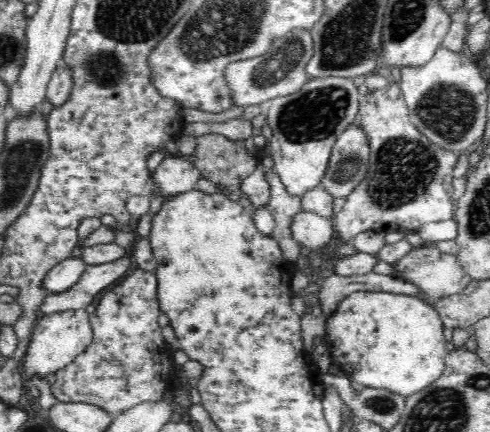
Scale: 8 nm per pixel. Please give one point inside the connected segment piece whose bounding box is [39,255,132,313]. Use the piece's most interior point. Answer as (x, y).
(95, 278)

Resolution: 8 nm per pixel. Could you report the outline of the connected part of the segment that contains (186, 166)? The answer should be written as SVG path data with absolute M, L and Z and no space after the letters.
M165 154L164 160L154 168L154 188L151 194L160 194L160 198L183 190L193 189L202 177L198 167L182 155Z

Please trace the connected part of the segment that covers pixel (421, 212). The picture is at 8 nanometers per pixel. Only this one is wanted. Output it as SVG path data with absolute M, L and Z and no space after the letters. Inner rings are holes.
M385 81L381 85L370 87L368 94L360 96L359 100L356 123L367 138L369 161L364 178L346 195L342 209L332 216L336 238L351 241L356 234L367 230L385 233L400 230L413 232L423 224L452 218L453 201L442 182L446 176L452 175L458 154L432 142L409 121L406 102L398 84Z

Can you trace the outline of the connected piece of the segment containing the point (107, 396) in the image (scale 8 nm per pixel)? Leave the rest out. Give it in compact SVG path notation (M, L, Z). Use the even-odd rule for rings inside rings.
M136 269L130 276L126 276L120 284L108 288L100 300L96 311L90 315L92 329L91 343L84 352L77 354L69 363L58 367L50 379L50 394L59 402L87 402L94 403L118 416L132 405L146 399L161 399L165 397L165 388L178 375L174 372L171 347L164 342L161 327L158 324L160 305L157 297L157 278L155 274Z

